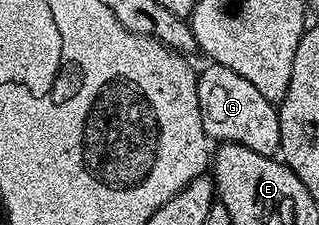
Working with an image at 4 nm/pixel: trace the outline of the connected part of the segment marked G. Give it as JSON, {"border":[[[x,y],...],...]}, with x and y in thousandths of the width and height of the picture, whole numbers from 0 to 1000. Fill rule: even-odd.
{"border":[[[658,280],[621,316],[627,538],[646,613],[693,636],[737,636],[799,680],[868,693],[878,671],[878,538],[862,462],[821,427],[784,364],[687,280]]]}

